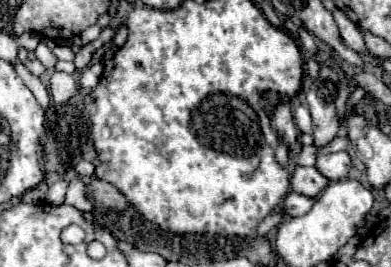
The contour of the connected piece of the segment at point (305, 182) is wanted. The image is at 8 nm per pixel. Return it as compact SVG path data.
M296 167L292 173L292 179L290 179L290 185L300 195L318 197L326 189L328 179L324 175L320 175L316 167Z

